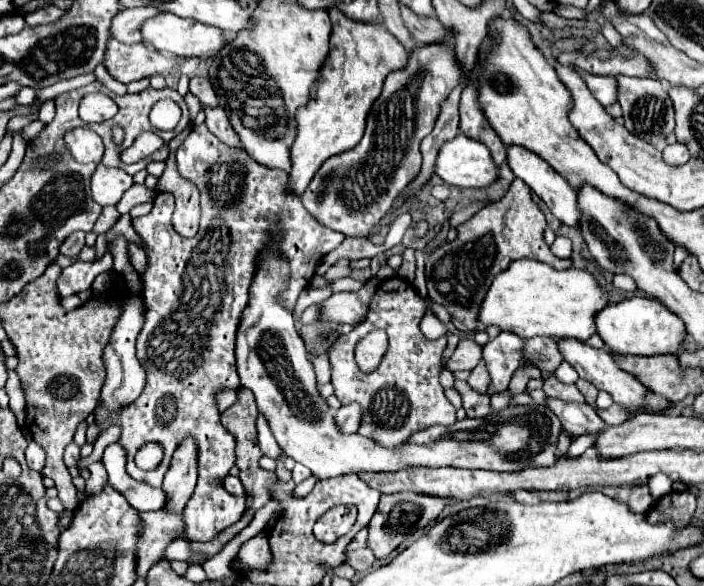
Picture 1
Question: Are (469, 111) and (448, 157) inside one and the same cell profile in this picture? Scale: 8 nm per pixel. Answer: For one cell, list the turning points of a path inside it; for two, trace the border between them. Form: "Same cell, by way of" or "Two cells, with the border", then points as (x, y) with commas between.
Two cells, with the border (459, 132), (464, 133), (470, 139), (486, 145), (490, 150), (493, 162), (498, 167)

